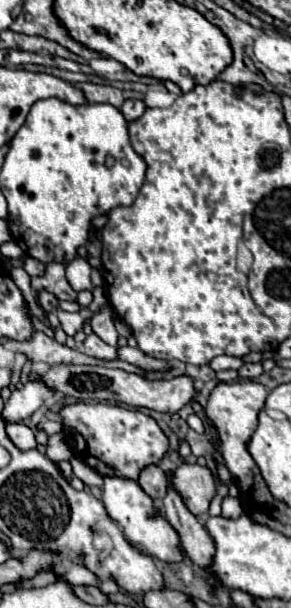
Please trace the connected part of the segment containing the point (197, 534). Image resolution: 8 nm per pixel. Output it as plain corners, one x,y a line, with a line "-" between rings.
167,470
169,484
167,484
167,496
163,498
163,514
171,522
171,526
179,532
183,548
185,548
187,556
193,560
193,564
197,564
199,568
205,568
205,566
209,566
209,562
215,554
213,540
209,538
203,524
187,510
185,502
177,494
171,478
173,478
173,472

